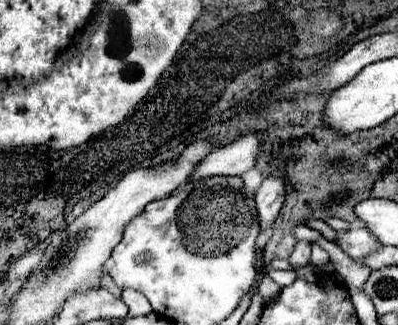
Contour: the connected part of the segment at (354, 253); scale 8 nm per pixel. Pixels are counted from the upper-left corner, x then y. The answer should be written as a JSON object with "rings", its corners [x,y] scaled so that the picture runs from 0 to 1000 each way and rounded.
{"rings":[[[877,698],[872,711],[852,711],[842,754],[852,754],[882,797],[912,797],[927,772],[957,760],[957,748],[947,748],[917,698]]]}

